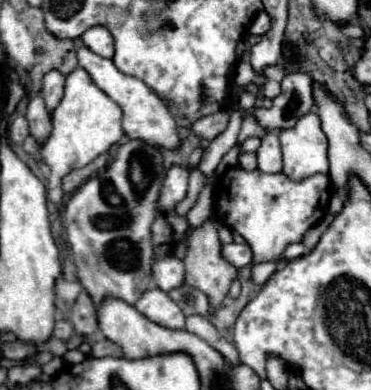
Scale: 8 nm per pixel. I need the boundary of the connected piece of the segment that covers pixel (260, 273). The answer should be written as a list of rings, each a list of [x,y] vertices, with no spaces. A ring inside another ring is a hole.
[[[264,262],[264,264],[256,264],[254,268],[252,268],[252,280],[254,280],[254,284],[264,284],[274,272],[276,272],[276,264],[272,264],[272,262]]]

